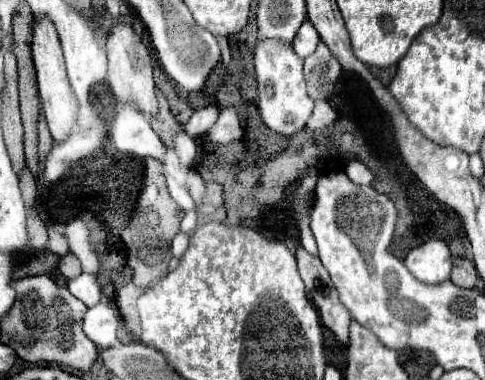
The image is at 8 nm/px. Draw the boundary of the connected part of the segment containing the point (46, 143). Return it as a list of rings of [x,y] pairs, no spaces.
[[[40,112],[40,118],[38,118],[38,156],[40,156],[40,162],[48,156],[50,146],[52,146],[52,138],[50,138],[46,120],[44,120],[44,116]]]

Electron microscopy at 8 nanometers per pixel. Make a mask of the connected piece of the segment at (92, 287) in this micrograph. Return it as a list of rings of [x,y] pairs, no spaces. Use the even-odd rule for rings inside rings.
[[[78,274],[76,278],[68,280],[68,290],[78,300],[82,300],[86,306],[94,306],[102,298],[102,292],[100,292],[100,286],[98,286],[94,274]]]

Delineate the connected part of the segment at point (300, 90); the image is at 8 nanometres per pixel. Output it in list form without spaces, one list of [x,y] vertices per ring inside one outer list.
[[[264,40],[254,52],[256,80],[258,80],[258,110],[264,124],[284,136],[302,130],[312,114],[314,100],[306,92],[306,82],[302,76],[302,58],[298,58],[292,46],[284,46],[274,40]]]

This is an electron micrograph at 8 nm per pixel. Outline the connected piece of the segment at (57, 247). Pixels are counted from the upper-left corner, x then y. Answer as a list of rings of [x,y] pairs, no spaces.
[[[50,228],[48,238],[50,238],[50,240],[48,240],[48,250],[50,250],[50,252],[54,252],[54,254],[58,254],[58,256],[68,254],[68,242],[66,242],[64,234],[60,234],[60,232],[56,232],[56,230]]]

